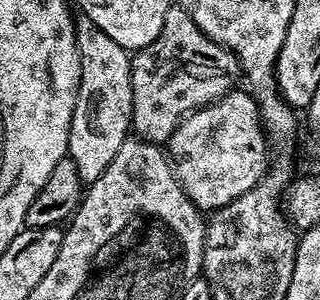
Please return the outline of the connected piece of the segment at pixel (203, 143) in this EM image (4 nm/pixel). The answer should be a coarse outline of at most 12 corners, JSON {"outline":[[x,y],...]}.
{"outline":[[252,94],[186,115],[167,144],[202,213],[266,175]]}

